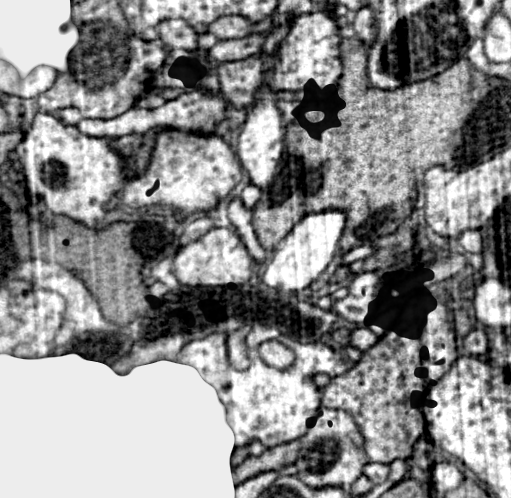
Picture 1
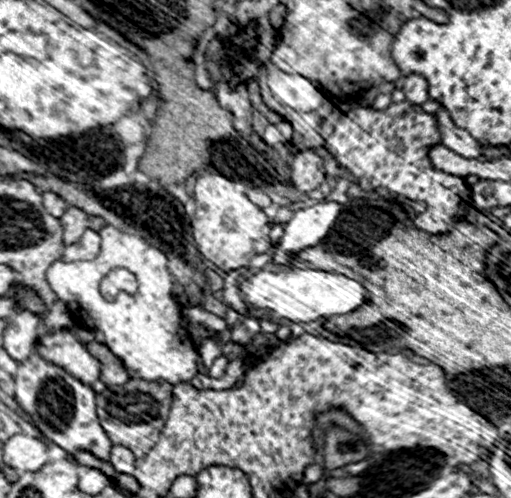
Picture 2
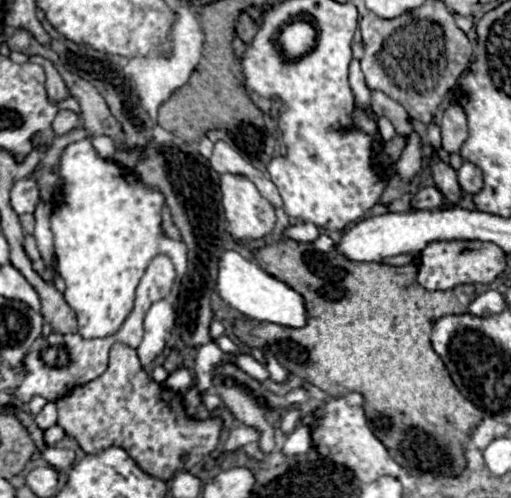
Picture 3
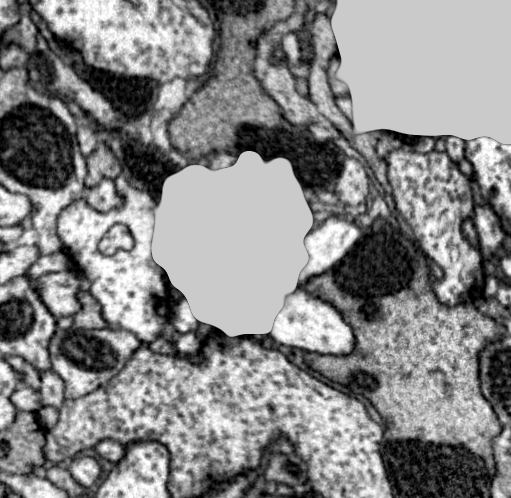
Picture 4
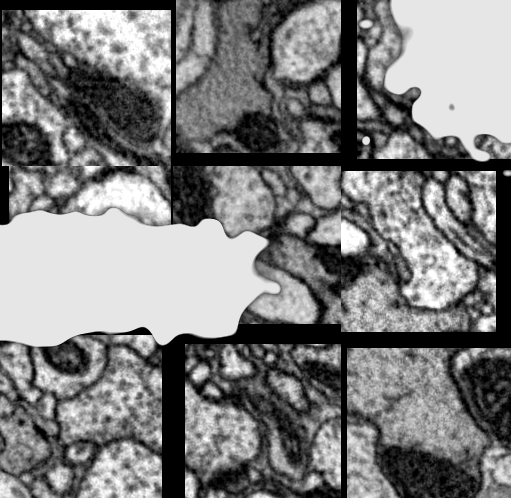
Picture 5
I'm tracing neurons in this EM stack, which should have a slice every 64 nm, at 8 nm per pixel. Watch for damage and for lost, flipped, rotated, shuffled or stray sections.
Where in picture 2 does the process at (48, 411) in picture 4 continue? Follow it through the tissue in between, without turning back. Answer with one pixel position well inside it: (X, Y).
(129, 485)

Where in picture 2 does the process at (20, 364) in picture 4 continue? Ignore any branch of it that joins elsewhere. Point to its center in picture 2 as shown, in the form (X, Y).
(87, 458)

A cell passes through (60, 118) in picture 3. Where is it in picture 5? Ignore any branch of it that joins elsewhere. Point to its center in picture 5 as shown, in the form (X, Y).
(73, 139)

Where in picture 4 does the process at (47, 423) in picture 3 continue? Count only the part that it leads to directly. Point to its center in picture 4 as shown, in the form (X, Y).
(52, 394)

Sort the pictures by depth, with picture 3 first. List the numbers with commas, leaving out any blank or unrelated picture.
3, 1, 5, 2, 4

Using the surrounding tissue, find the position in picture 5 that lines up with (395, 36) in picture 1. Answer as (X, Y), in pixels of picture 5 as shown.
(495, 366)

